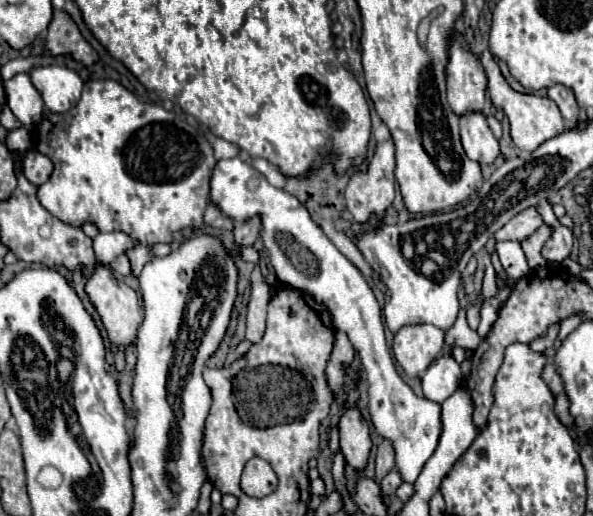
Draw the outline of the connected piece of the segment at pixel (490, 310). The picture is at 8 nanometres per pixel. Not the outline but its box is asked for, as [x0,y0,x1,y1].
[477,299,501,337]

